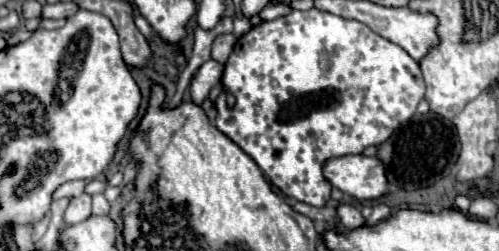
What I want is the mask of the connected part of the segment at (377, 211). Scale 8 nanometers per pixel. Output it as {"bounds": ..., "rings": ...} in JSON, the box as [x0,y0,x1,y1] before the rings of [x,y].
{"bounds":[366,204,390,224],"rings":[[[376,204],[374,210],[372,210],[372,216],[370,216],[366,222],[368,222],[368,224],[376,224],[376,222],[388,218],[388,216],[390,216],[390,208],[388,208],[386,204]]]}

